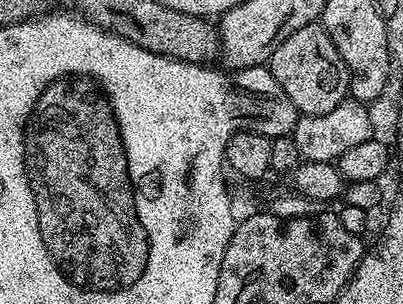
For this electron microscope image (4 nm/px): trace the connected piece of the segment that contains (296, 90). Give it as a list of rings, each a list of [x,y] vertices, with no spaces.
[[[318,22],[305,25],[297,29],[297,33],[285,37],[285,41],[281,41],[281,45],[277,45],[277,49],[271,54],[269,70],[273,77],[277,77],[281,89],[289,93],[289,101],[293,101],[300,115],[329,113],[329,109],[335,109],[337,105],[341,105],[343,99],[348,98],[351,89],[351,70],[345,65],[341,53],[337,53],[337,45],[333,45],[327,30]]]

